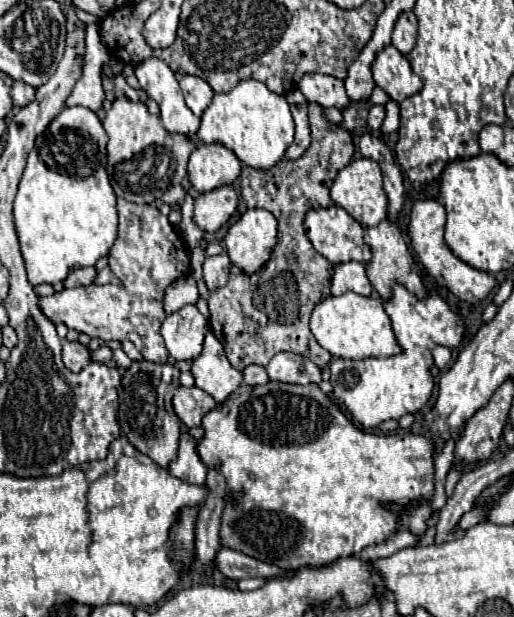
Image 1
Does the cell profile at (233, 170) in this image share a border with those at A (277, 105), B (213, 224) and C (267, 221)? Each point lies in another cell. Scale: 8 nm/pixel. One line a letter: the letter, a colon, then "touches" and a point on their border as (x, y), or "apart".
A: touches (228, 149)
B: touches (215, 189)
C: apart

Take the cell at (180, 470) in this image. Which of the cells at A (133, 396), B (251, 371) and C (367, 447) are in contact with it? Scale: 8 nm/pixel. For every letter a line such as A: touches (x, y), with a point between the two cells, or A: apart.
A: touches (177, 449)
B: apart
C: touches (200, 456)

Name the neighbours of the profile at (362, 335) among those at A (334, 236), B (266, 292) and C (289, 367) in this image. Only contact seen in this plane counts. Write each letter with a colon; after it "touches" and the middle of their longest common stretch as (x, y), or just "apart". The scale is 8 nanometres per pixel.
A: apart
B: touches (312, 332)
C: apart

